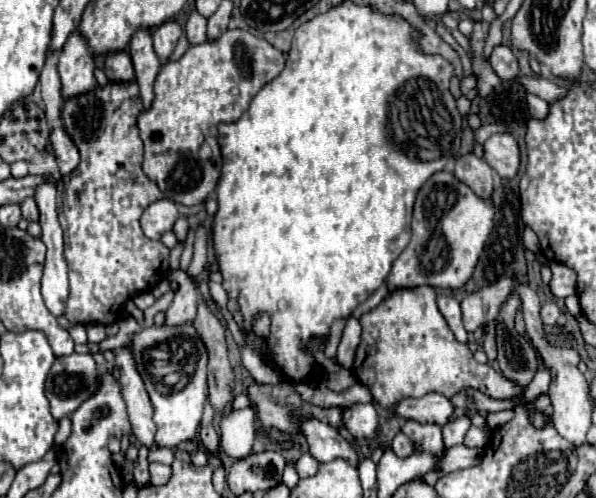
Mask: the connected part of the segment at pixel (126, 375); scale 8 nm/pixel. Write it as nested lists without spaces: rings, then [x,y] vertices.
[[[128,347],[116,351],[116,365],[120,369],[120,387],[122,387],[124,403],[128,407],[132,433],[142,445],[152,447],[156,433],[156,423],[152,421],[152,403],[146,393],[144,381],[136,369],[134,355]]]

